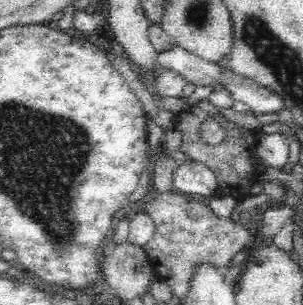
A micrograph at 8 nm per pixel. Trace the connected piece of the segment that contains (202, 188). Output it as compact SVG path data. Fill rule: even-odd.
M193 159L179 164L173 172L175 190L200 200L214 196L217 179L210 168Z

